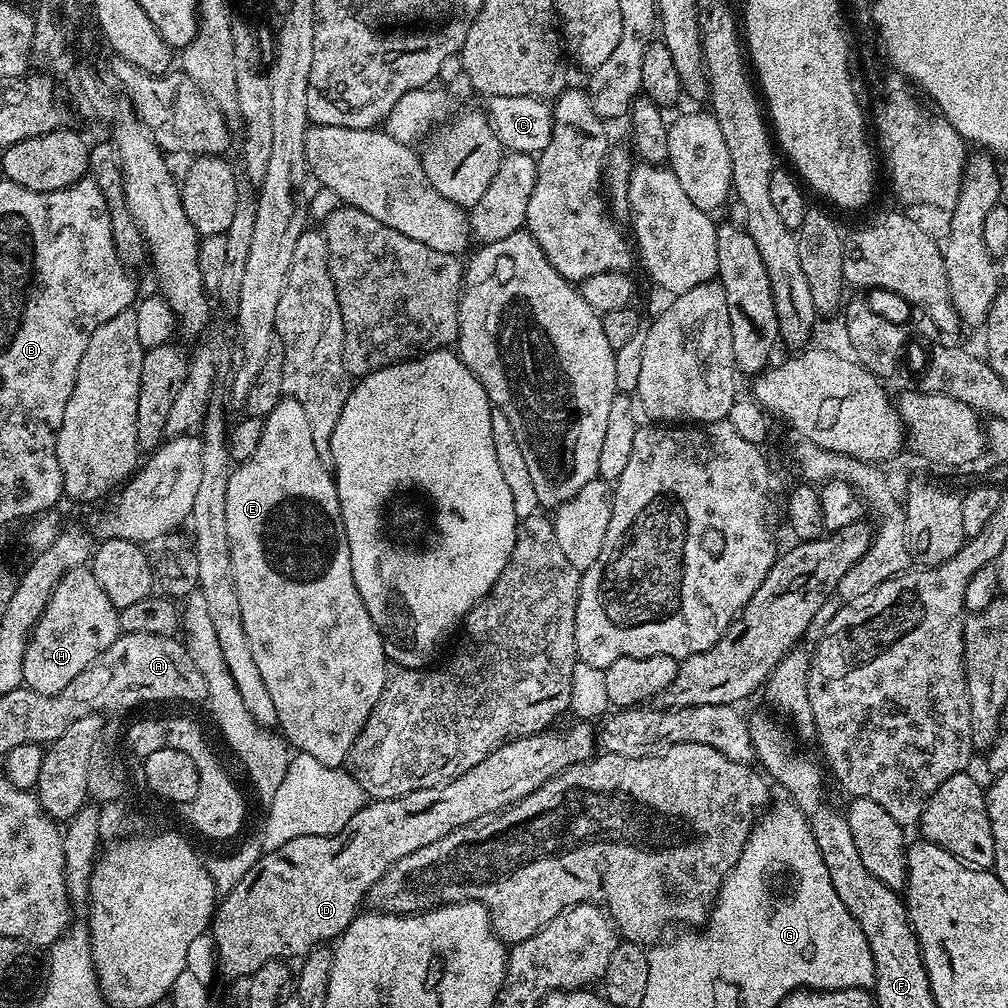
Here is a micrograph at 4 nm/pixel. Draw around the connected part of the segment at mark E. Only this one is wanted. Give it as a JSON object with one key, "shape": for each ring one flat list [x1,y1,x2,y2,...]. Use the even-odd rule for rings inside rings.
{"shape":[[287,398,280,400,270,414,263,417,262,438,258,442,258,450,250,454,248,460,239,461,232,469,232,476,226,486,226,534,230,538,230,562,234,574,234,586,238,590,238,606,242,609,242,630,246,630,246,639,250,641,250,650,254,654,254,662,262,674,262,682,266,682,266,690,274,702,276,722,283,739,297,753,305,752,318,758,322,766,340,768,347,761,350,750,362,730,362,726,370,718,374,706,388,680,390,661,384,653,384,640,380,631,374,626,366,606,362,602,362,594,358,594,358,586,354,586,354,570,350,570,350,542,346,542,346,530,342,522,342,510,338,506,338,490,333,469,318,458,318,450,314,450,314,437,310,434,310,421,306,419,306,410,298,406,298,402]]}

